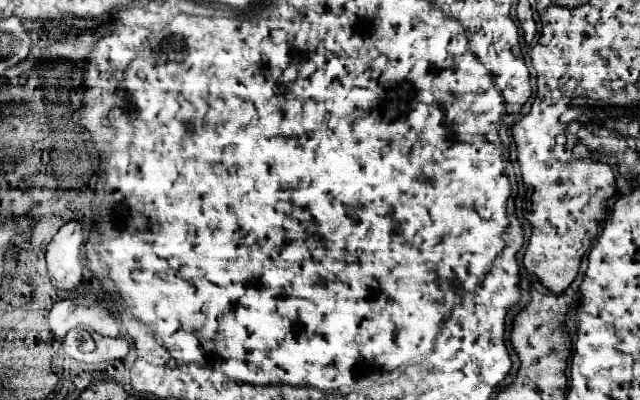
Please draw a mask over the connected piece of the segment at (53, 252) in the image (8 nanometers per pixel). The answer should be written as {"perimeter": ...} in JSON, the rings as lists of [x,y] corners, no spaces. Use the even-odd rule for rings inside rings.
{"perimeter":[[[77,221],[65,223],[59,233],[47,243],[45,261],[53,287],[73,291],[83,283],[83,225]]]}

